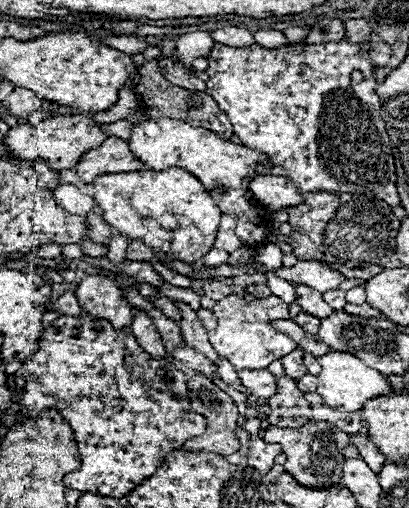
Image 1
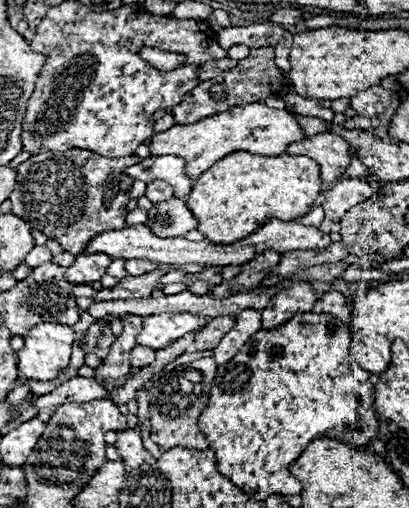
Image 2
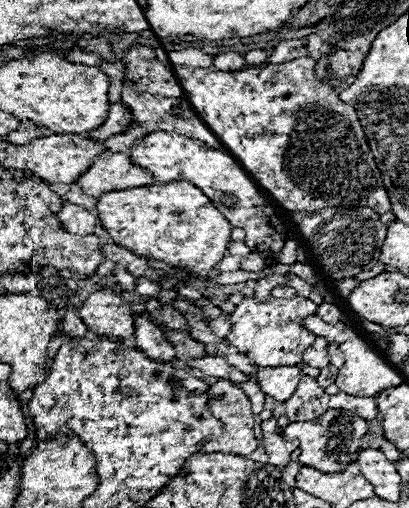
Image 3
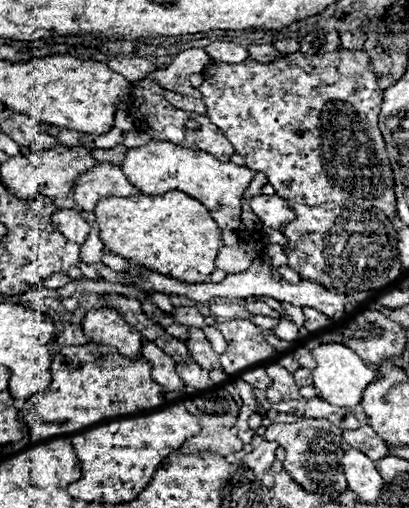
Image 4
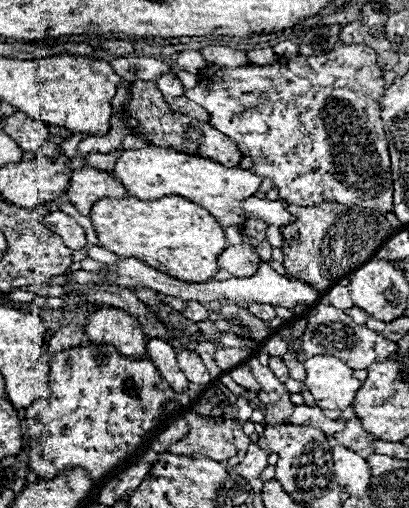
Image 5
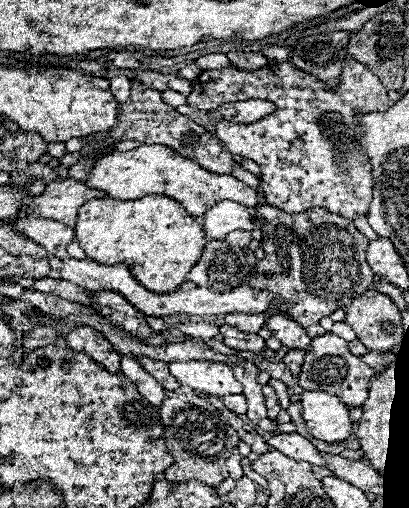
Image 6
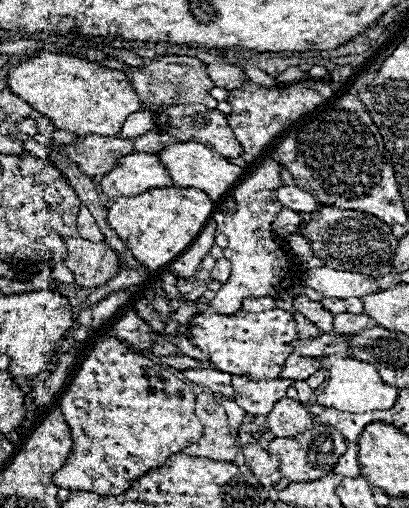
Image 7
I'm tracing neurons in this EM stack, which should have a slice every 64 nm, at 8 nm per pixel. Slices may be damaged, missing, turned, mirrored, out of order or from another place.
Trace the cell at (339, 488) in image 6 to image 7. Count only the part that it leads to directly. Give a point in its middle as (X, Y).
(357, 495)

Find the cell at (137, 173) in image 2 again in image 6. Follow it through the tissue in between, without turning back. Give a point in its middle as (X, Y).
(228, 216)

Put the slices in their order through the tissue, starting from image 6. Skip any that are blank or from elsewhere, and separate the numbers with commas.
6, 2, 5, 4, 1, 3, 7

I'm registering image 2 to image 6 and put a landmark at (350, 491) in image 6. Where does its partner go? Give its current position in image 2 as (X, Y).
(17, 430)

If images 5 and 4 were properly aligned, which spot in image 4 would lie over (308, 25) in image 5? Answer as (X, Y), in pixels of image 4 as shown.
(308, 21)

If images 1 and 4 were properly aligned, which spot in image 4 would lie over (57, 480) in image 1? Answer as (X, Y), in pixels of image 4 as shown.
(61, 488)

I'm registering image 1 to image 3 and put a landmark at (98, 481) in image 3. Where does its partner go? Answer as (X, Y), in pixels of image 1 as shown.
(81, 459)

